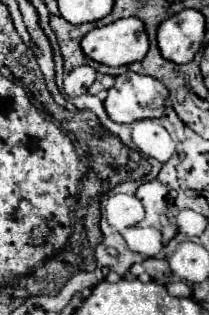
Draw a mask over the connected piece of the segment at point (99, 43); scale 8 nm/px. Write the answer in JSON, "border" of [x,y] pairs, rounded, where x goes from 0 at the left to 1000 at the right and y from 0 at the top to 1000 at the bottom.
{"border":[[[603,54],[498,86],[459,86],[392,124],[402,175],[526,213],[670,194],[708,156],[718,130],[699,86],[679,60],[651,54]]]}

